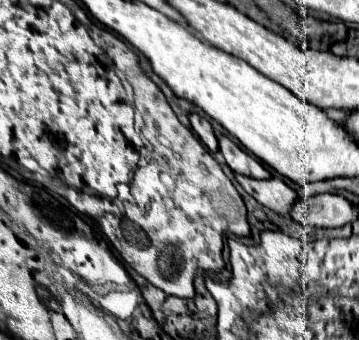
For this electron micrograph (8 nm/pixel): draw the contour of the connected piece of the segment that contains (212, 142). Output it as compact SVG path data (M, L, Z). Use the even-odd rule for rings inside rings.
M191 113L189 119L191 119L191 127L193 127L193 131L199 135L201 143L203 143L209 151L217 153L217 151L219 151L219 145L217 145L217 139L215 139L215 135L213 135L213 127L209 125L209 121L207 121L205 117L197 115L197 113Z

